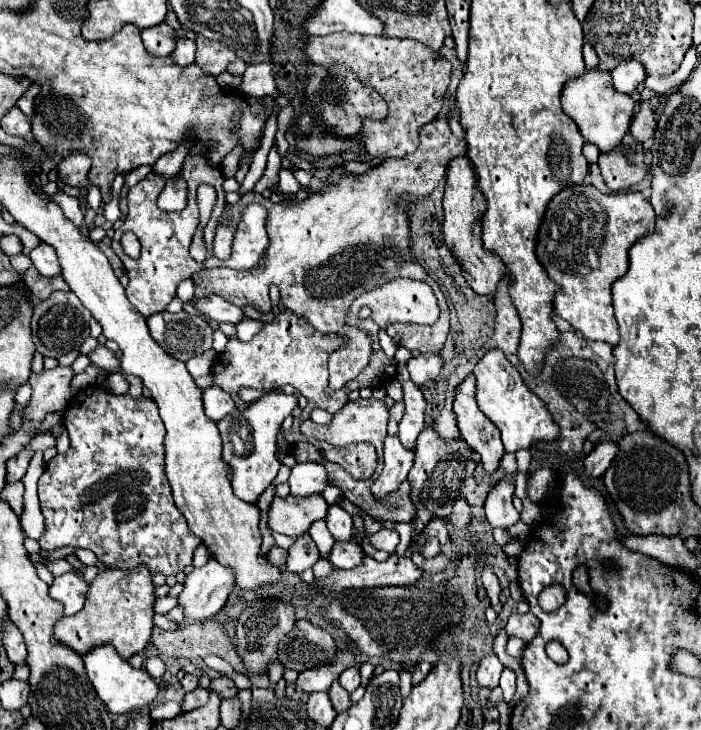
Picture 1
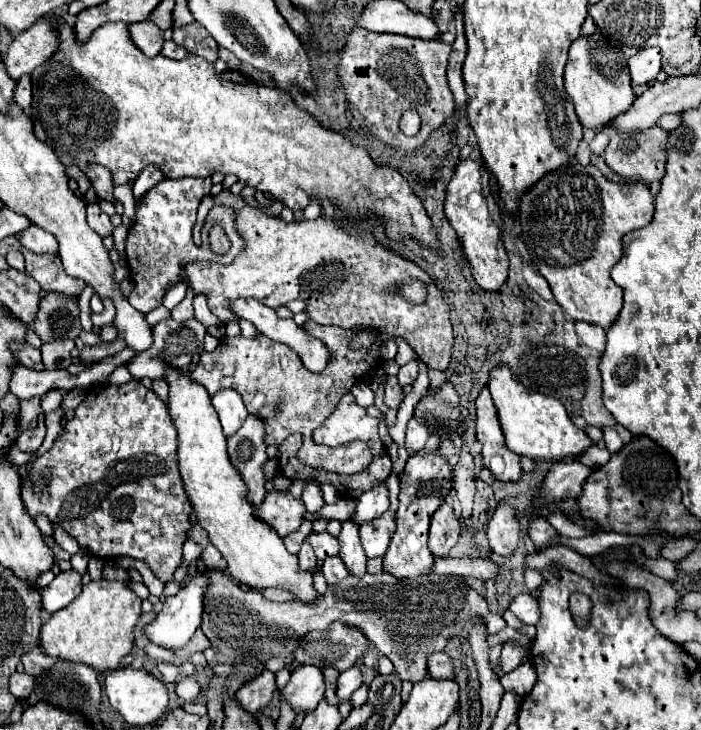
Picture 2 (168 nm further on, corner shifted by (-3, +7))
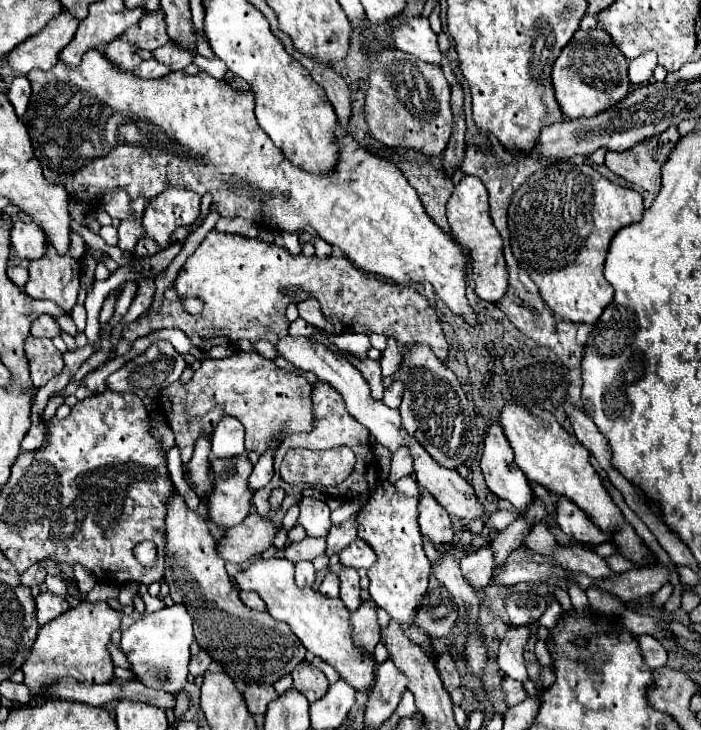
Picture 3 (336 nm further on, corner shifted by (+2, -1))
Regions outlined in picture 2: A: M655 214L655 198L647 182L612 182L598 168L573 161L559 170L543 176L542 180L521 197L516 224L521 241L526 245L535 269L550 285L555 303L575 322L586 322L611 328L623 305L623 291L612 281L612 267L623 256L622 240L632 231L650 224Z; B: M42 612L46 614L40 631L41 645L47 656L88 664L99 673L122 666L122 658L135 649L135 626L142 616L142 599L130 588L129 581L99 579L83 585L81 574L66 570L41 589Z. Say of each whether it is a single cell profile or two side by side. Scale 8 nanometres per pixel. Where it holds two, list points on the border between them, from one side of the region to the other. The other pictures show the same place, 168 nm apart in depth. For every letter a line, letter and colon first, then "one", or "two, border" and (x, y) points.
A: one
B: two, border (83, 585), (74, 601), (46, 616)

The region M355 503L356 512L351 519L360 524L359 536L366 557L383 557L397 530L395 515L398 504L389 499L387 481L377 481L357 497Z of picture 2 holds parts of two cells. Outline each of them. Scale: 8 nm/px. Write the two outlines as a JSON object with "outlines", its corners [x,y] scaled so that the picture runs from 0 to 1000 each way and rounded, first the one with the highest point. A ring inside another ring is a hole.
{"outlines":[[[[538,659],[536,664],[509,681],[508,701],[501,710],[502,714],[516,719],[528,712],[535,712],[555,699],[555,693],[561,690],[555,684],[555,668],[552,659]]],[[[558,690],[555,699],[542,708],[514,719],[512,734],[522,763],[529,766],[549,760],[559,734],[566,726],[563,711],[566,695],[568,690]]]]}

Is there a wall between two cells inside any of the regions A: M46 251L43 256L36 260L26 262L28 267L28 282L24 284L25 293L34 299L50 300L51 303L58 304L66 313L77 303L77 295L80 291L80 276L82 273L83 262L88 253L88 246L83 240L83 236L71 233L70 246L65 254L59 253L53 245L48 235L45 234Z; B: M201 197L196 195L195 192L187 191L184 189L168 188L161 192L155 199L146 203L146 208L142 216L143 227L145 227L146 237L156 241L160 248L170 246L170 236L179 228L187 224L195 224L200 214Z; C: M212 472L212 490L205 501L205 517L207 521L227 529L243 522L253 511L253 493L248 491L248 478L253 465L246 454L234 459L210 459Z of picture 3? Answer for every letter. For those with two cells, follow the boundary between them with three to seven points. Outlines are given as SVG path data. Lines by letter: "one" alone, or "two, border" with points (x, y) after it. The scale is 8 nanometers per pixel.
A: one
B: one
C: one

